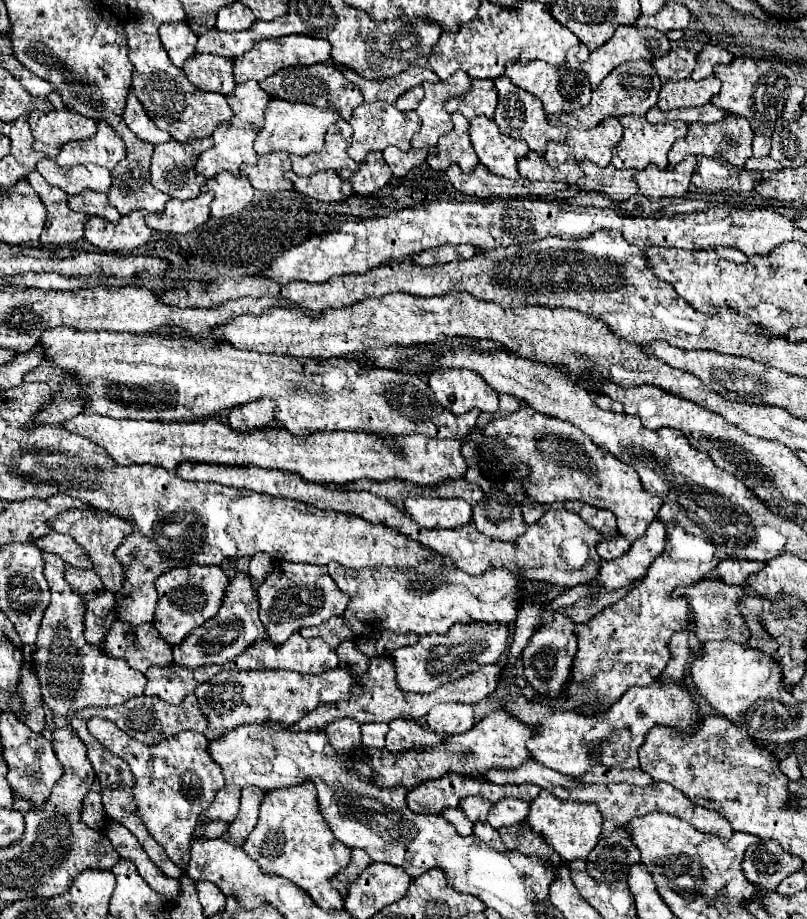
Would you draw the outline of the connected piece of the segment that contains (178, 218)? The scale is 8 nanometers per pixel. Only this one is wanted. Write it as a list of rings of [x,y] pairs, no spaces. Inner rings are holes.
[[[212,191],[202,193],[188,202],[170,200],[164,212],[148,214],[146,224],[160,232],[188,234],[210,218],[210,202],[214,199]]]

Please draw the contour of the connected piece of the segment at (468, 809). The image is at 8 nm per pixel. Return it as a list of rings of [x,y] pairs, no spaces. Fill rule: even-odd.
[[[468,796],[468,800],[460,800],[460,810],[470,822],[484,822],[492,810],[492,804],[488,804],[488,800],[480,800],[478,796]]]

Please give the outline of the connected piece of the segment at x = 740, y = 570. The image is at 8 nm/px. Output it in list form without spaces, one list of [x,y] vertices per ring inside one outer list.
[[[722,560],[716,570],[720,580],[724,580],[726,584],[744,584],[748,574],[758,572],[760,568],[764,568],[764,562],[752,562],[752,560]]]

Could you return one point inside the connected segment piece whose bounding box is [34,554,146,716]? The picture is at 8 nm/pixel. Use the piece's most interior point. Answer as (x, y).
(73, 675)

